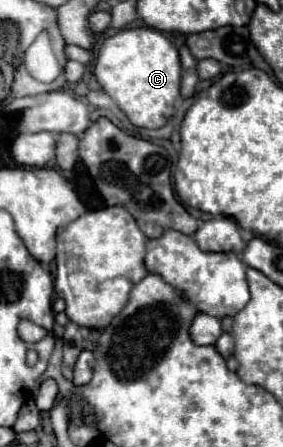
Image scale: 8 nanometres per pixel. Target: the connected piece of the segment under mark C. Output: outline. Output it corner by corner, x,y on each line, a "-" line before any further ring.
138,27
108,37
98,51
94,75
102,91
118,103
132,125
160,129
172,117
174,101
180,95
180,59
174,43
160,31

